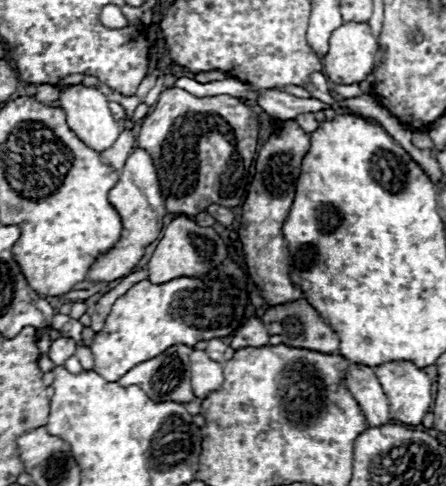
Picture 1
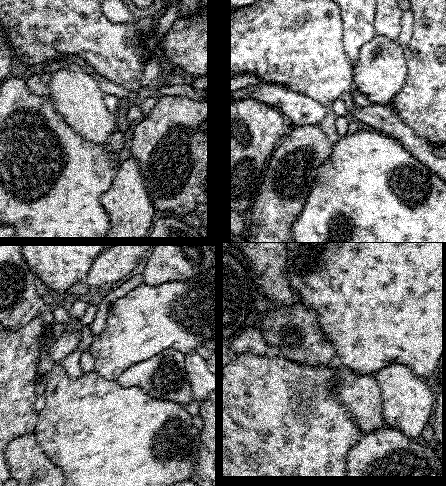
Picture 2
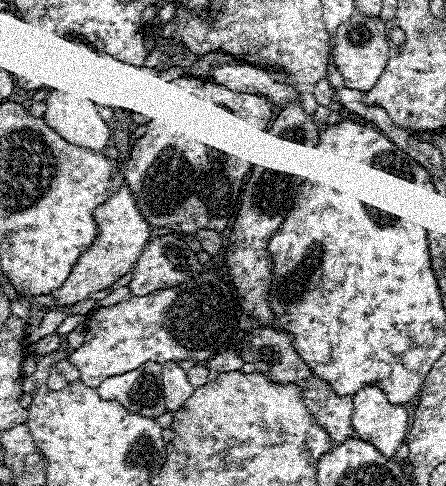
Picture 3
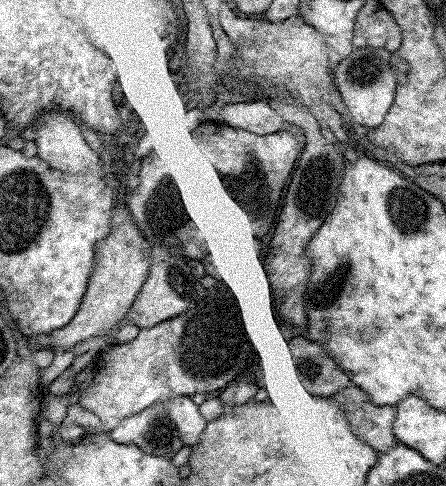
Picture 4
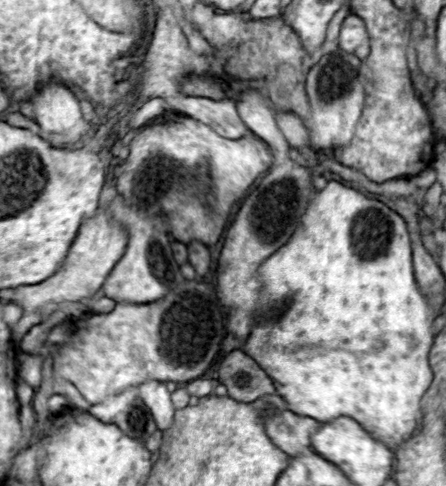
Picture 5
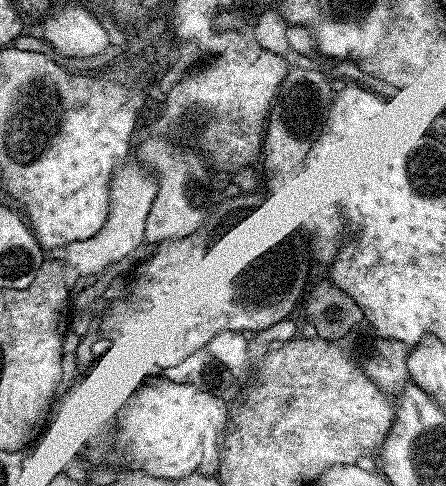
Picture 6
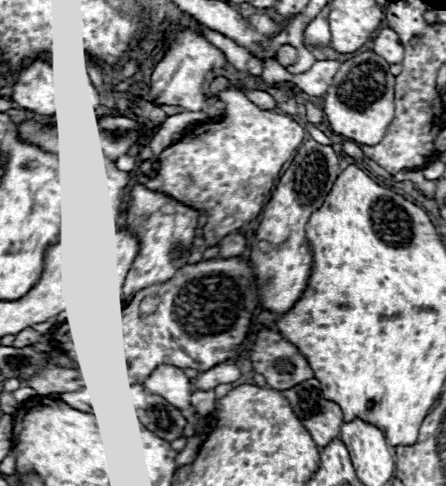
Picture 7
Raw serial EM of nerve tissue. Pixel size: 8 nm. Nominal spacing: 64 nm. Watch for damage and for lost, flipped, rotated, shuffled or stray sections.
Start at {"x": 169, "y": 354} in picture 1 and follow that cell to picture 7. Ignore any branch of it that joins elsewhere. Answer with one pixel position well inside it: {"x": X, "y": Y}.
{"x": 156, "y": 412}

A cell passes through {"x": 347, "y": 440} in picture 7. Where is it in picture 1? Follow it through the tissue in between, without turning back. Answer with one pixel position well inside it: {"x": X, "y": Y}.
{"x": 409, "y": 389}

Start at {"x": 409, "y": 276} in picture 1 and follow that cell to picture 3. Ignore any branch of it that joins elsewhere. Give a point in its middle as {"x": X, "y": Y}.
{"x": 352, "y": 279}

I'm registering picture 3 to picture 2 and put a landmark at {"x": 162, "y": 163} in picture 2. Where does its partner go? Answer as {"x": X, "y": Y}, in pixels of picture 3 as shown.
{"x": 158, "y": 183}

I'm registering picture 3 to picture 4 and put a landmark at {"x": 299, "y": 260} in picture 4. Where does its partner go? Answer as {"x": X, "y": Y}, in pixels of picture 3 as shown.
{"x": 262, "y": 254}

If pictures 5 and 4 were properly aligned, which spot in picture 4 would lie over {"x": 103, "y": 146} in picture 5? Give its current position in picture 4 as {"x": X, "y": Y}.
{"x": 108, "y": 172}

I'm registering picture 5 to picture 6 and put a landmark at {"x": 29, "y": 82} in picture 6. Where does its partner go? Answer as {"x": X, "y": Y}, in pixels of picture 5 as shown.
{"x": 15, "y": 155}

